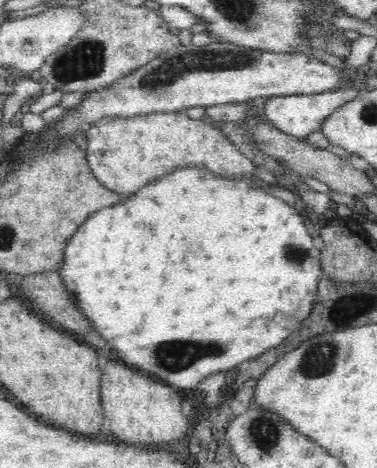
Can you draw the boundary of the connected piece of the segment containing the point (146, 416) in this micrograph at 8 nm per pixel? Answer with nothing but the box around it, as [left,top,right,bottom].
[100,358,191,446]

